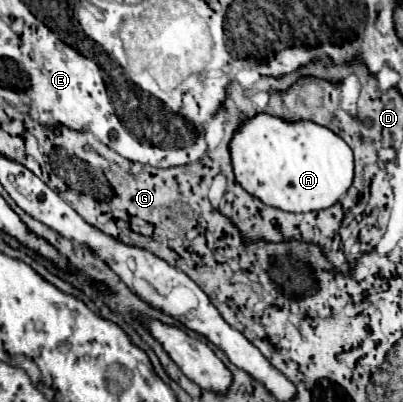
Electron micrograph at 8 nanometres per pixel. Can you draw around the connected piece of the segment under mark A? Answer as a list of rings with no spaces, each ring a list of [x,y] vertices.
[[[257,114],[231,140],[231,160],[237,182],[269,206],[287,212],[311,212],[333,206],[353,182],[353,152],[331,130],[313,124],[289,124]]]

